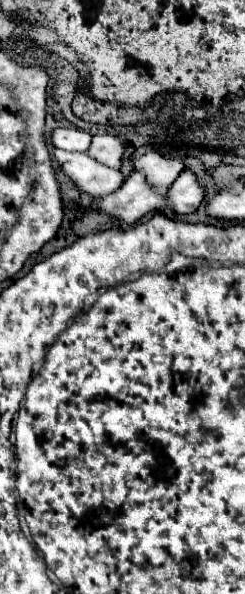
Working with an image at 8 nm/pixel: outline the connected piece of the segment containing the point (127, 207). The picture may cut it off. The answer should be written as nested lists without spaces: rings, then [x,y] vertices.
[[[134,172],[114,194],[98,200],[98,210],[128,224],[140,220],[146,212],[156,212],[160,208],[166,208],[166,196],[156,192],[142,172]]]

